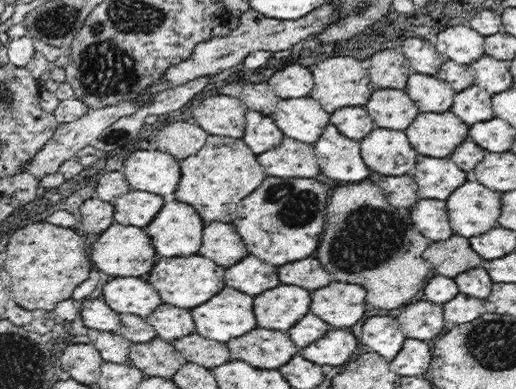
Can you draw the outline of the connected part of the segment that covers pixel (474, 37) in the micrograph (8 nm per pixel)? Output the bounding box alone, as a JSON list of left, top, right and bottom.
[432,26,485,64]

